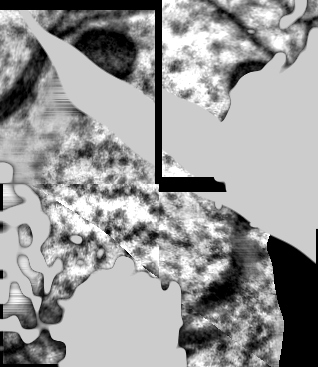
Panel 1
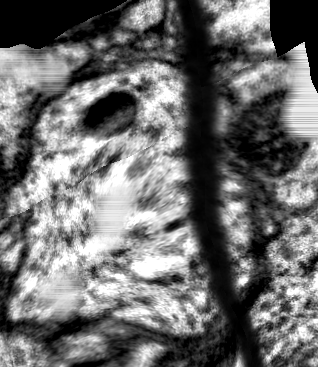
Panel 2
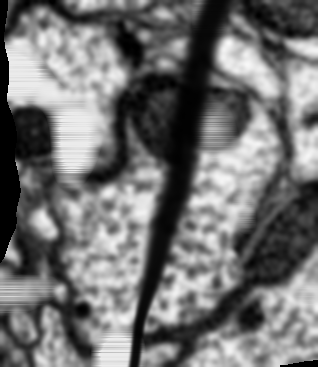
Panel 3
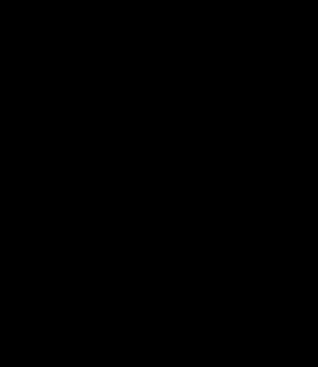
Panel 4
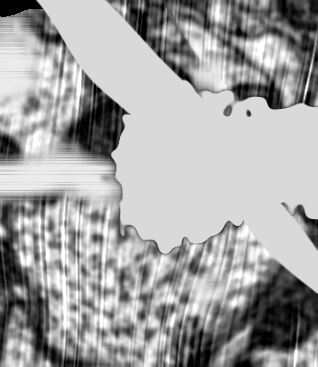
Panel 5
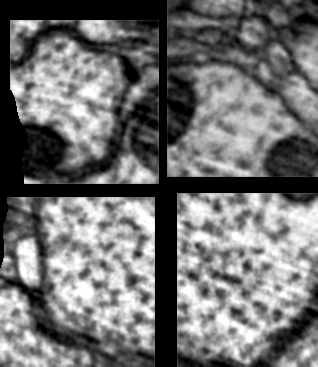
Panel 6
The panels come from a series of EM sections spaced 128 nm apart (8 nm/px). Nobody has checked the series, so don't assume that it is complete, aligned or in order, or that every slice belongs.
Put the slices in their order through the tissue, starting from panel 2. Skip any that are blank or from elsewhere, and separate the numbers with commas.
2, 1, 6, 3, 5

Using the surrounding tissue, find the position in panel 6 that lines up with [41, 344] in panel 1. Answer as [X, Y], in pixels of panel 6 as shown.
[103, 363]

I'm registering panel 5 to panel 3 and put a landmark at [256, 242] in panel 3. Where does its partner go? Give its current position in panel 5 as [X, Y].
[273, 305]

